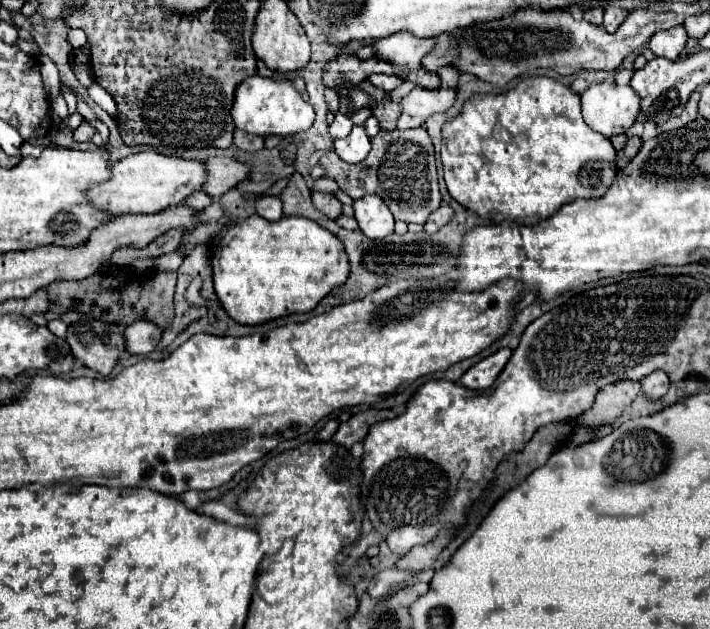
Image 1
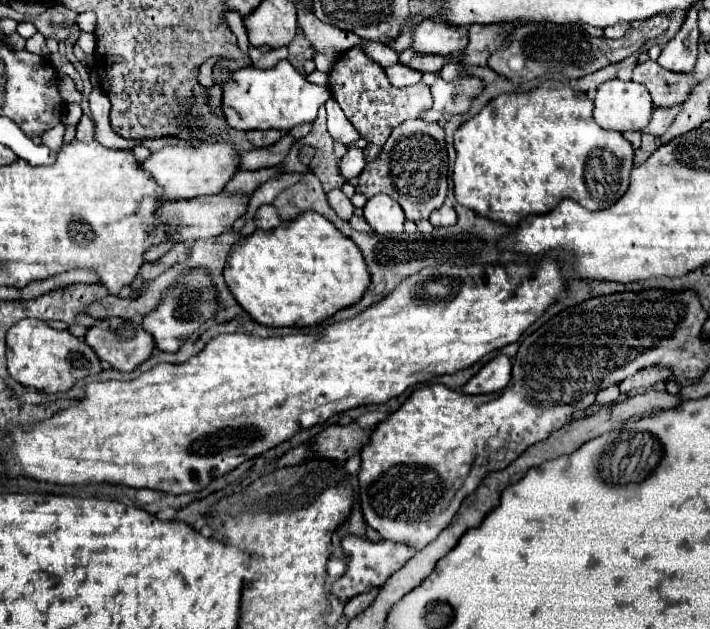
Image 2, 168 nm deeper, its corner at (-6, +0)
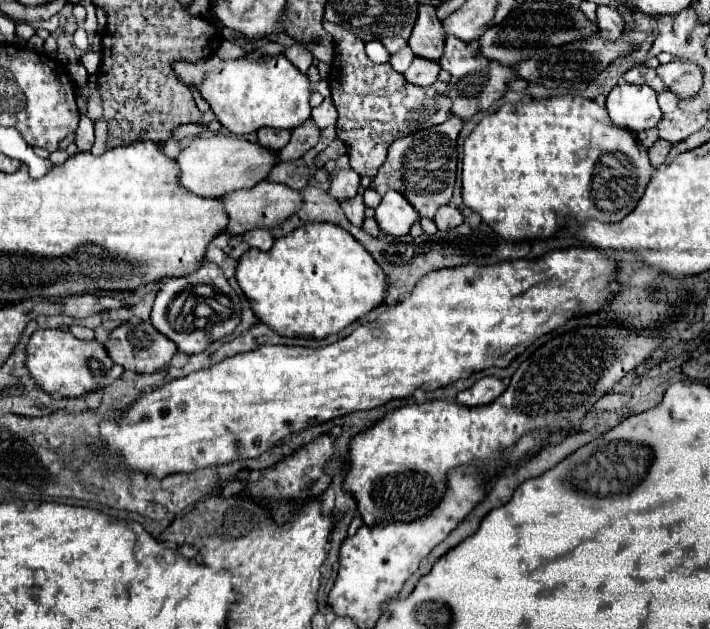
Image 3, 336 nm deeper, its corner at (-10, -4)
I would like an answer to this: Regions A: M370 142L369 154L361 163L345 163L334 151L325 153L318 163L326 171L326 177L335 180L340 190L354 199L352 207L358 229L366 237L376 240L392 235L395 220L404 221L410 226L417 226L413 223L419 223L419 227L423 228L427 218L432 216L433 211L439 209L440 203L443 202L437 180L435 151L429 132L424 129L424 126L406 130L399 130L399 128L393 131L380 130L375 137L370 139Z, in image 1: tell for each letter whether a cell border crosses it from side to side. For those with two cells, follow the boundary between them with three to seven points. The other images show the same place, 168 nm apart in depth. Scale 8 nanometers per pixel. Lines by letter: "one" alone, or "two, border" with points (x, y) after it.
A: two, border (354, 200), (365, 194), (375, 193), (387, 205), (394, 220)

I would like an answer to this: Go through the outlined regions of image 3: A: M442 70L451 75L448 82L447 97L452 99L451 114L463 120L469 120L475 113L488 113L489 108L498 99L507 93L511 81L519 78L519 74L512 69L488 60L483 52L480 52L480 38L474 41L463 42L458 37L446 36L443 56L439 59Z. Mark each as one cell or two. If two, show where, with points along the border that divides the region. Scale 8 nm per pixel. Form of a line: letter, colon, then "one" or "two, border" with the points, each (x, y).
A: one

